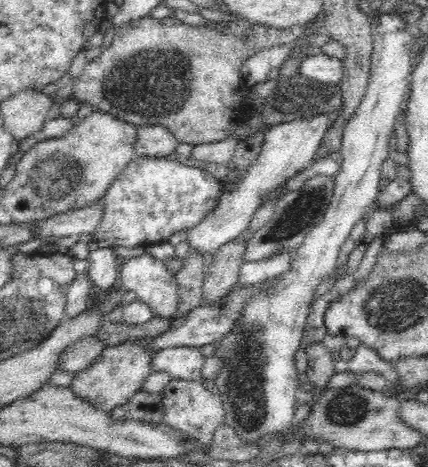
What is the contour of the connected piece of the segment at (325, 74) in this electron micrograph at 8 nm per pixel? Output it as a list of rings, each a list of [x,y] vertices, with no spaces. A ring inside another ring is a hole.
[[[322,52],[307,56],[300,62],[298,73],[308,79],[327,84],[338,84],[343,75],[341,60]]]

